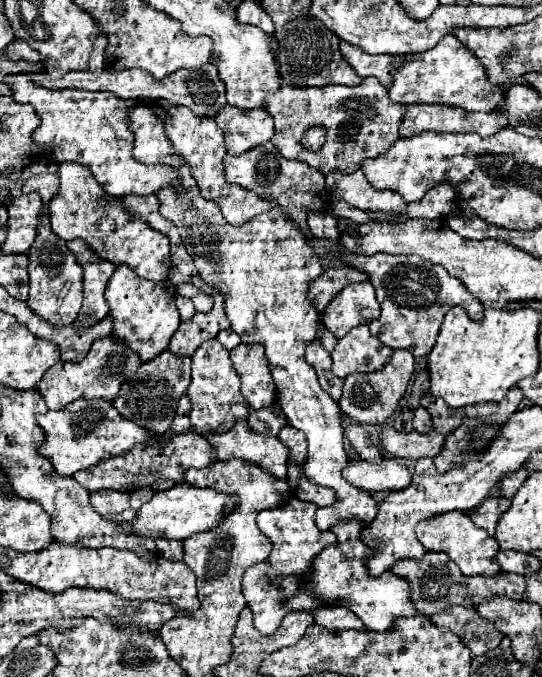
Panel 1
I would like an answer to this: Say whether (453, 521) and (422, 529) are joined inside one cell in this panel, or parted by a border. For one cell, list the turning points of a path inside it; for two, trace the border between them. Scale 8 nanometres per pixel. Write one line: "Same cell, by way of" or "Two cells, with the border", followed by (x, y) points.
Same cell, by way of (437, 530)

